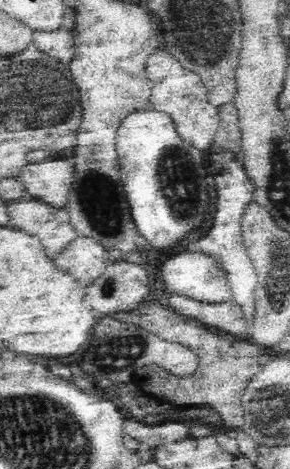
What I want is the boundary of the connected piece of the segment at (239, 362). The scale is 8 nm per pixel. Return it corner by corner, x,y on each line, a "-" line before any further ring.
142,303
130,311
121,311
112,316
120,321
134,323
142,329
150,330
158,337
181,343
189,347
198,356
198,365
192,375
182,377
172,375
158,367
144,366
133,371
130,383
136,387
140,398
148,398
175,407
210,407
216,409
225,426
239,430
245,423
243,393
247,389
252,375
260,369
258,357
262,354
258,345
226,335
206,325
200,325
164,303

